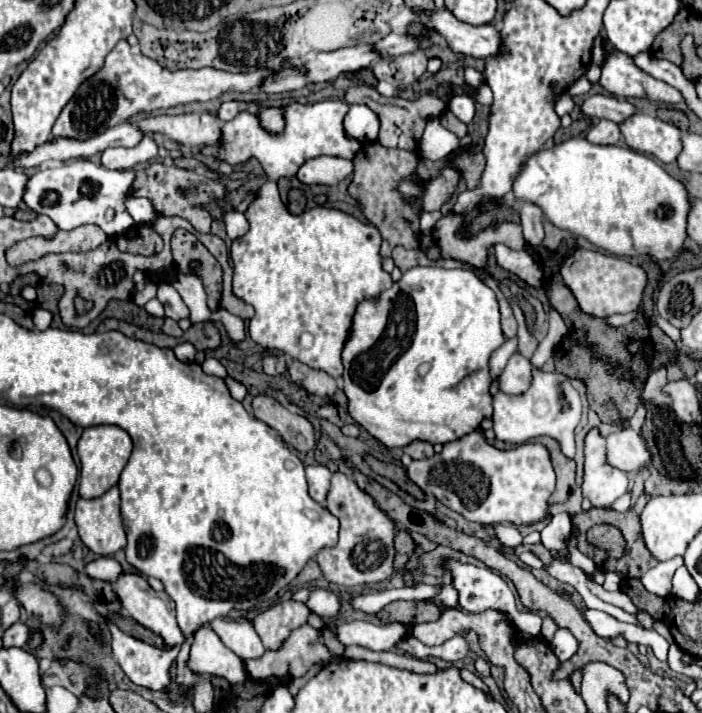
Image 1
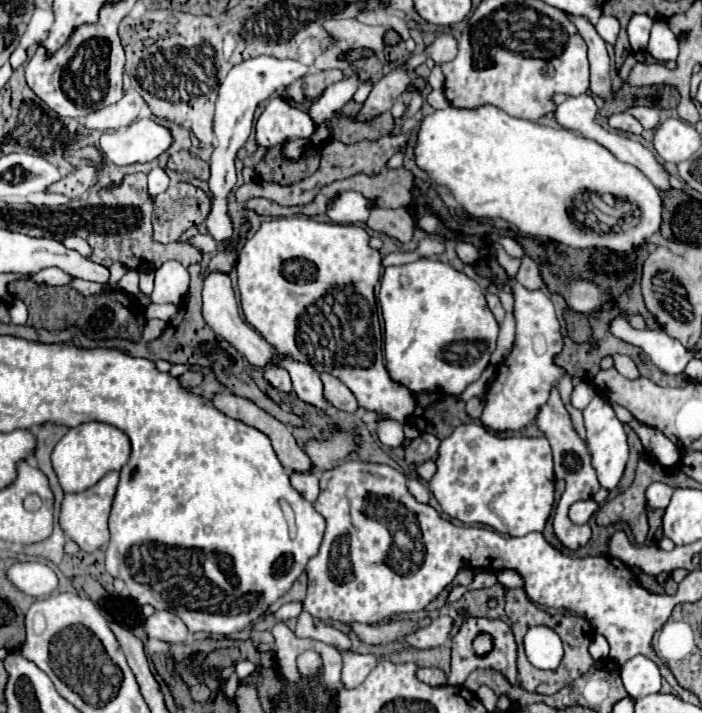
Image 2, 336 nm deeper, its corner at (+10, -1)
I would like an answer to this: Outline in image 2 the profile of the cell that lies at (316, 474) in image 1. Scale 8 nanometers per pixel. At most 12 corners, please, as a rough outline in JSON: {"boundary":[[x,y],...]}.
{"boundary":[[314,473],[290,475],[292,487],[310,503],[318,499]]}

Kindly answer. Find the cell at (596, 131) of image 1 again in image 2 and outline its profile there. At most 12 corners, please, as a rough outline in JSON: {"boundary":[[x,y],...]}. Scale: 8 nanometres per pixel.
{"boundary":[[628,113],[608,117],[612,129],[640,135],[642,125]]}

